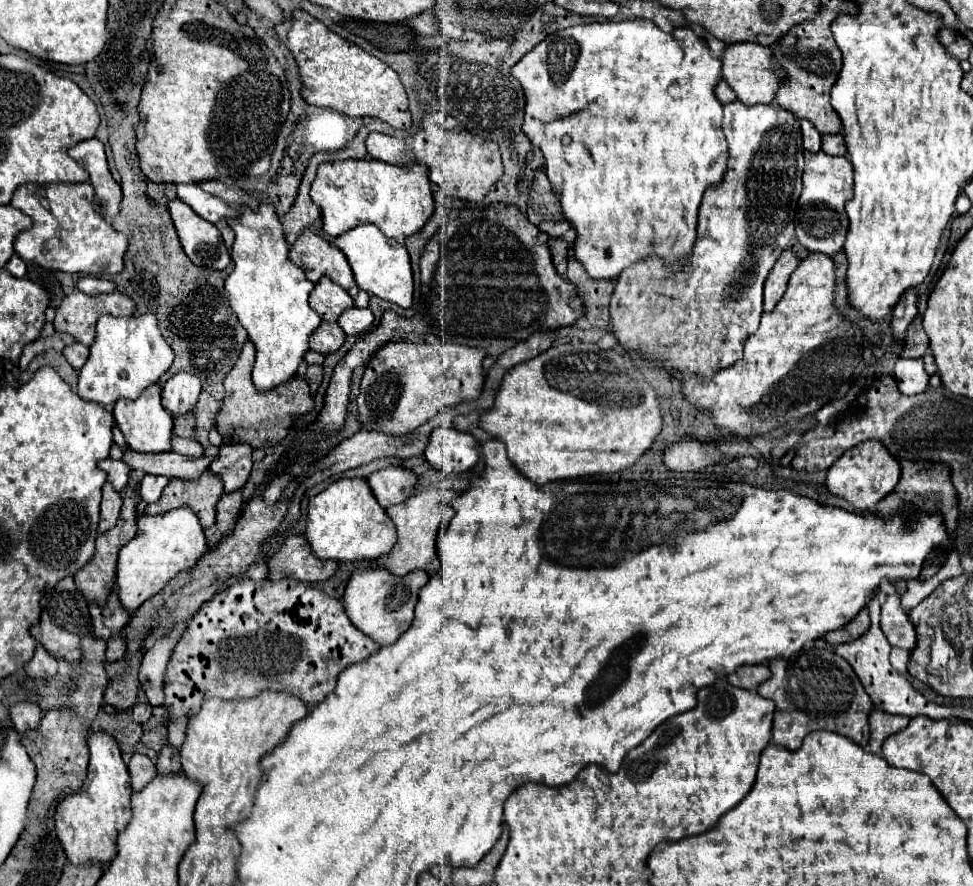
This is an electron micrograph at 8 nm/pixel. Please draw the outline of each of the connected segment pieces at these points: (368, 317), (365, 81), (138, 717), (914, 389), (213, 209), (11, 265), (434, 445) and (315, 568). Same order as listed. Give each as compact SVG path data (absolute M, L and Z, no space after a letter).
M352 307L348 311L344 311L338 319L338 325L340 329L350 337L354 335L360 335L362 331L366 331L374 321L374 315L370 313L370 309L358 309L358 307Z
M296 9L292 13L288 49L298 63L302 79L300 95L306 103L334 109L348 117L376 117L394 129L408 129L412 125L408 95L400 83L398 73L354 43L340 39L340 35L326 29L306 11Z
M144 703L144 705L136 705L134 709L132 709L132 719L136 721L136 723L146 723L148 719L150 719L150 715L152 715L152 707L148 705L148 703Z
M898 359L894 379L904 395L918 395L928 387L928 373L924 371L922 359Z
M178 185L178 197L188 203L200 217L204 217L210 223L216 223L218 219L224 217L234 217L236 209L224 203L222 199L202 191L196 185Z
M12 255L12 259L8 261L6 269L8 269L8 273L12 273L14 277L24 277L24 275L26 275L26 263L24 263L18 255Z
M436 427L424 449L426 461L442 473L464 473L478 463L478 441L470 433Z
M294 535L288 537L286 543L280 547L280 551L268 559L270 575L268 579L278 581L284 577L292 577L298 581L326 581L334 575L338 569L336 561L324 561L318 559L310 545L306 535Z

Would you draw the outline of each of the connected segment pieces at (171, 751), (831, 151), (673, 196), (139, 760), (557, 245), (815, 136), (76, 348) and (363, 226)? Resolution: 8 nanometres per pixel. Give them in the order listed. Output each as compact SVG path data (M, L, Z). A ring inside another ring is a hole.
M166 745L166 747L162 749L162 753L158 755L156 767L158 767L158 773L160 773L160 775L174 775L174 773L180 773L182 767L180 767L180 755L178 755L178 751L176 751L174 747Z
M842 133L822 135L822 151L828 155L846 155L846 145L844 145Z
M648 19L574 25L548 35L542 43L538 43L530 53L526 53L512 67L512 75L522 83L526 95L526 115L524 115L522 131L532 141L532 145L540 147L544 153L546 175L552 187L562 195L560 201L562 201L562 211L566 221L570 221L572 227L576 229L576 241L574 241L576 257L594 279L602 279L602 277L614 279L634 261L640 261L642 257L648 257L652 253L664 257L668 263L676 261L676 257L688 257L692 251L692 243L696 239L696 217L698 217L702 195L710 185L716 185L724 177L728 149L726 149L726 137L722 133L722 103L714 93L716 85L722 79L722 63L720 59L712 57L704 39L680 37L682 31L692 31L692 29L676 27L672 33L662 33Z
M140 753L132 755L132 759L128 763L128 771L130 771L130 777L132 777L132 789L134 791L144 789L156 777L154 763L146 755L140 755Z
M550 239L548 247L552 251L552 261L556 271L564 277L566 275L566 253L568 253L568 243L564 239Z
M802 121L802 139L804 139L804 149L810 153L820 151L820 133L814 129L810 121Z
M82 343L68 345L62 353L64 353L64 357L68 359L68 363L70 363L76 371L80 371L82 365L86 363L86 359L88 359L88 347L84 347Z
M358 223L350 231L332 237L332 245L336 245L348 259L356 285L364 289L366 293L372 293L380 299L386 299L390 303L396 303L404 309L412 305L412 291L414 291L414 281L412 281L412 267L410 267L410 257L404 245L400 245L394 239L388 239L374 223Z

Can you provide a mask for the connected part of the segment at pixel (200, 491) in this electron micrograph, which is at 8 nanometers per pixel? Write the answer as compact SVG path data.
M210 469L202 473L202 477L188 481L188 479L172 479L162 497L156 503L146 507L148 515L160 515L176 507L190 507L204 529L212 527L216 521L216 503L224 495L224 485L220 477L216 477Z

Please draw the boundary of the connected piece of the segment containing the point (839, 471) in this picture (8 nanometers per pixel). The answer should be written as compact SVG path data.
M864 441L848 449L826 475L826 487L832 495L850 501L858 511L874 511L880 499L884 499L896 487L900 479L900 463L888 453L880 441Z

